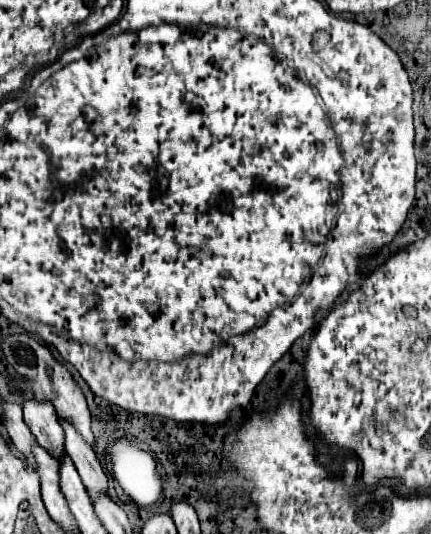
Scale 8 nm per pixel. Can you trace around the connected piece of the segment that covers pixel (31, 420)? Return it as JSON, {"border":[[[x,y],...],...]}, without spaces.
{"border":[[[29,399],[23,403],[23,421],[31,429],[35,441],[45,447],[55,459],[65,453],[63,447],[63,429],[59,427],[59,419],[55,407],[51,403],[43,403],[37,399]]]}

